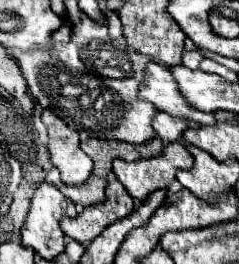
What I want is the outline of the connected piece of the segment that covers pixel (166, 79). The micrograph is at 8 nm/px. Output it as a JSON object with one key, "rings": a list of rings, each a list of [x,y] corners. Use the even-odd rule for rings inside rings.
{"rings":[[[149,62],[147,70],[145,70],[145,80],[141,82],[139,88],[139,96],[141,100],[149,100],[153,106],[157,106],[157,110],[167,112],[171,116],[179,116],[179,118],[189,118],[199,122],[201,126],[205,124],[215,124],[213,114],[207,112],[199,112],[195,108],[191,108],[179,94],[177,82],[173,80],[171,72],[157,64],[157,62]]]}

